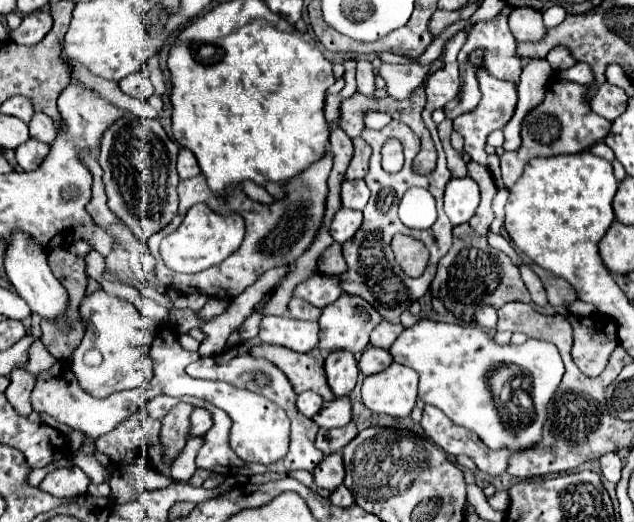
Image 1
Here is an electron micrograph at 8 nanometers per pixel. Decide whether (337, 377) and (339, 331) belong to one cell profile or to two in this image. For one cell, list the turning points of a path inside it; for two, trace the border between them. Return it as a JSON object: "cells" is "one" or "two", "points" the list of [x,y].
{"cells":"two","points":[[324,353],[335,351],[338,349],[343,349],[351,351],[355,356],[358,357]]}

